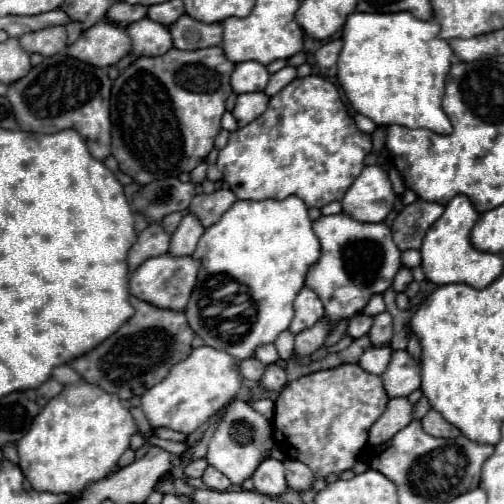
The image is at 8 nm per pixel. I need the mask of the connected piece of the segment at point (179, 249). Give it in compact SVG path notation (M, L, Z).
M191 214L183 216L181 224L177 226L175 234L171 236L169 254L171 256L191 256L195 252L197 242L203 232L205 232L205 228L201 226L201 222L195 216L191 216Z

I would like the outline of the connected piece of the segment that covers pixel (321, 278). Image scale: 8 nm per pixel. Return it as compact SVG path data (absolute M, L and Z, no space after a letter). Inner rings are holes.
M347 214L321 216L313 222L313 232L321 242L321 258L307 270L305 286L313 288L325 308L325 320L331 330L337 328L341 320L349 320L359 314L371 296L383 294L391 284L393 276L401 268L401 252L391 238L391 230L387 224L363 224L353 220ZM343 286L357 286L359 296L351 300L339 300L337 292Z

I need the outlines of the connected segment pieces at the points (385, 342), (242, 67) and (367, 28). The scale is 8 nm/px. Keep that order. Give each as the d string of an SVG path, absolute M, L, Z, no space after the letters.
M381 312L377 316L373 316L373 326L369 330L369 340L373 346L381 348L381 346L389 346L393 338L393 328L391 328L391 314L389 312Z
M241 62L231 74L231 88L235 94L261 92L269 80L269 72L259 62Z
M353 12L347 16L341 40L343 48L337 60L337 80L349 98L355 112L371 118L377 126L399 124L405 128L427 128L437 134L451 134L451 122L441 108L445 90L445 78L451 66L451 48L445 38L439 36L441 26L435 20L417 20L409 12L393 14L369 14Z

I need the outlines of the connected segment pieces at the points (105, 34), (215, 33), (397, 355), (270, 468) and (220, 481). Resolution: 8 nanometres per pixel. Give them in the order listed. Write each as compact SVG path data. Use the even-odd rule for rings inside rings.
M105 20L97 22L81 34L81 38L67 48L67 56L93 66L117 64L131 50L131 40L127 32Z
M183 14L177 22L169 26L173 36L173 46L179 50L197 50L221 44L221 24L203 24Z
M405 350L393 352L391 362L387 370L381 374L385 392L389 398L399 398L399 396L409 396L413 390L421 386L421 368L409 358Z
M265 456L265 460L261 460L261 464L257 466L257 470L253 472L251 478L253 478L255 490L261 494L267 494L267 496L283 494L287 488L283 462L275 460L273 456Z
M207 466L205 474L203 474L203 482L207 484L207 488L217 490L217 492L225 492L225 490L231 488L231 480L213 466Z

